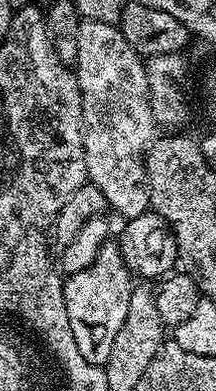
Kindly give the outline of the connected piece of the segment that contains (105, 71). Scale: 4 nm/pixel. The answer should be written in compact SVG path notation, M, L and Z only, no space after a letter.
M83 20L78 31L77 52L73 66L82 96L83 152L88 180L102 193L105 204L127 221L140 216L150 207L144 156L155 138L156 122L149 105L147 66L133 46L122 37L119 26L112 23Z

